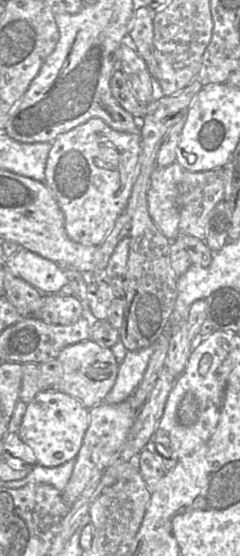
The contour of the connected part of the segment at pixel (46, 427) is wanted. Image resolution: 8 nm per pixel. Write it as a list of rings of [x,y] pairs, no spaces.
[[[61,390],[41,391],[27,404],[17,434],[32,451],[37,464],[60,466],[77,457],[89,426],[89,410],[78,399]]]

